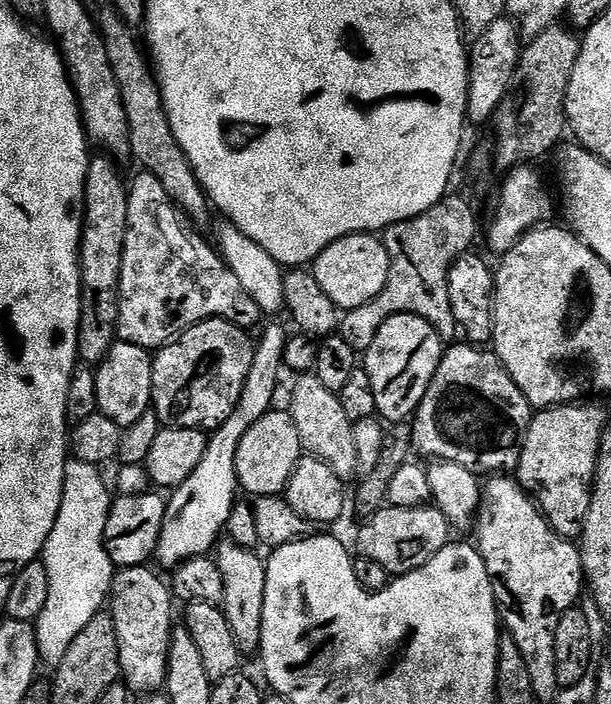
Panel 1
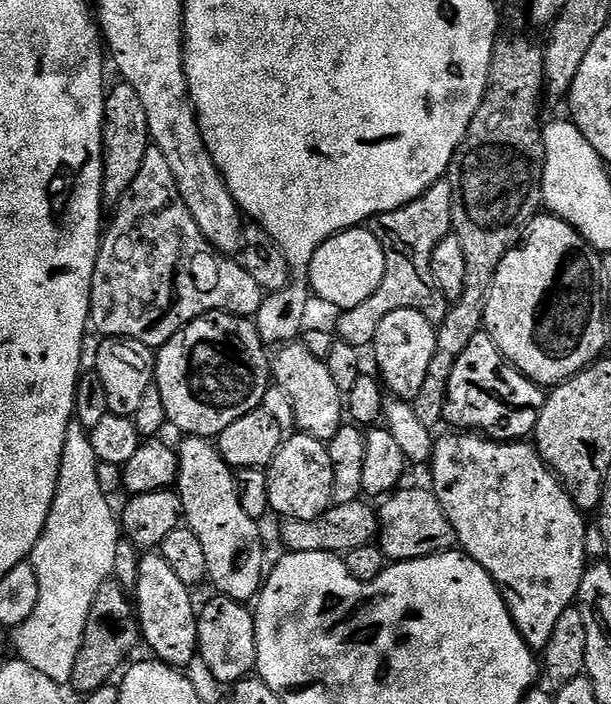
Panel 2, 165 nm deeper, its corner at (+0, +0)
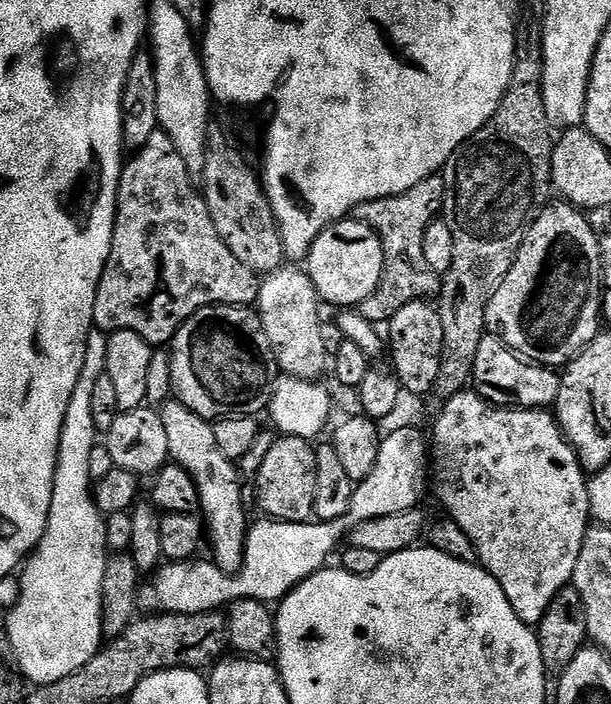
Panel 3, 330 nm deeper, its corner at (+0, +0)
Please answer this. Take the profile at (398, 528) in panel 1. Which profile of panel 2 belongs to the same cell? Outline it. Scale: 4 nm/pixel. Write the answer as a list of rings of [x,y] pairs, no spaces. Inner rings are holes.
[[[401,487],[381,504],[384,505],[378,508],[378,543],[389,561],[421,560],[427,556],[437,556],[439,552],[449,551],[457,543],[454,526],[450,526],[450,518],[446,518],[446,510],[442,510],[431,487]]]

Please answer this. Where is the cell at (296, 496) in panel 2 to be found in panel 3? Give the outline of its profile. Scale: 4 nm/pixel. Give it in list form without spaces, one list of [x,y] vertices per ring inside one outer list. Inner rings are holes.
[[[281,435],[270,446],[269,453],[262,460],[262,466],[255,474],[256,504],[270,520],[281,520],[291,524],[302,524],[313,519],[312,507],[314,506],[314,494],[316,493],[316,453],[313,445],[303,436]]]

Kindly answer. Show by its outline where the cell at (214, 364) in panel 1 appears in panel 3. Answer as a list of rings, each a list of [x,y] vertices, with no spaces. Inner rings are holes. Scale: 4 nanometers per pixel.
[[[213,304],[211,308],[203,308],[198,310],[188,321],[176,331],[176,335],[172,337],[170,341],[170,359],[172,365],[170,366],[170,374],[172,375],[172,391],[175,399],[182,402],[182,406],[186,406],[190,410],[194,410],[194,414],[201,416],[203,420],[209,422],[215,422],[225,419],[230,416],[256,416],[263,413],[268,407],[268,401],[270,399],[270,385],[273,383],[274,376],[271,376],[271,372],[274,372],[272,352],[268,348],[266,342],[266,334],[262,330],[262,322],[259,315],[251,307],[241,306],[239,304]]]

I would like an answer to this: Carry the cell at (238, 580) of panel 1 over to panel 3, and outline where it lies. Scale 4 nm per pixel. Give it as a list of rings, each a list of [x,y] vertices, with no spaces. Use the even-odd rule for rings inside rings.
[[[175,398],[159,405],[162,427],[166,430],[166,446],[171,463],[188,472],[200,499],[198,512],[206,525],[206,540],[212,543],[211,559],[223,572],[235,574],[244,561],[244,546],[249,543],[248,516],[244,513],[244,496],[240,493],[242,476],[237,465],[218,450],[214,430],[194,410],[182,406]]]

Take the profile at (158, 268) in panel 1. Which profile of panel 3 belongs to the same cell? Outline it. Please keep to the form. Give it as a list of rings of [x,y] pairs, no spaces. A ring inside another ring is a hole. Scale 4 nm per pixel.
[[[157,130],[150,134],[150,139],[146,146],[135,149],[132,161],[123,165],[120,173],[120,185],[116,191],[116,225],[112,231],[112,249],[108,255],[106,266],[102,270],[102,278],[98,282],[98,290],[94,298],[94,314],[92,323],[99,331],[105,334],[111,334],[118,330],[134,330],[146,343],[153,346],[164,346],[171,341],[183,324],[185,324],[194,313],[203,308],[211,308],[213,304],[239,304],[241,306],[255,305],[258,294],[260,293],[261,277],[255,272],[251,272],[234,254],[230,254],[230,246],[218,238],[218,230],[214,230],[214,222],[210,218],[210,210],[206,206],[203,195],[192,185],[194,180],[193,173],[189,172],[187,166],[178,158],[178,150],[174,150],[174,142],[166,133]]]

